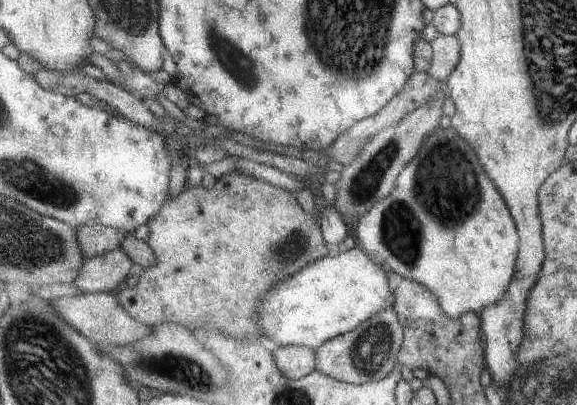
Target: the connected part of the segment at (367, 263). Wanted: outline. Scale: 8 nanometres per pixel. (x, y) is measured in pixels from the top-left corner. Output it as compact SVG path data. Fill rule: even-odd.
M357 247L333 257L329 255L317 259L303 271L299 271L297 275L291 275L289 279L285 279L277 287L273 287L273 291L269 291L269 295L265 297L265 303L263 303L261 327L263 327L268 345L272 348L305 346L317 350L324 343L355 331L381 311L393 309L395 302L396 293L392 276L383 266L372 260L361 247Z

